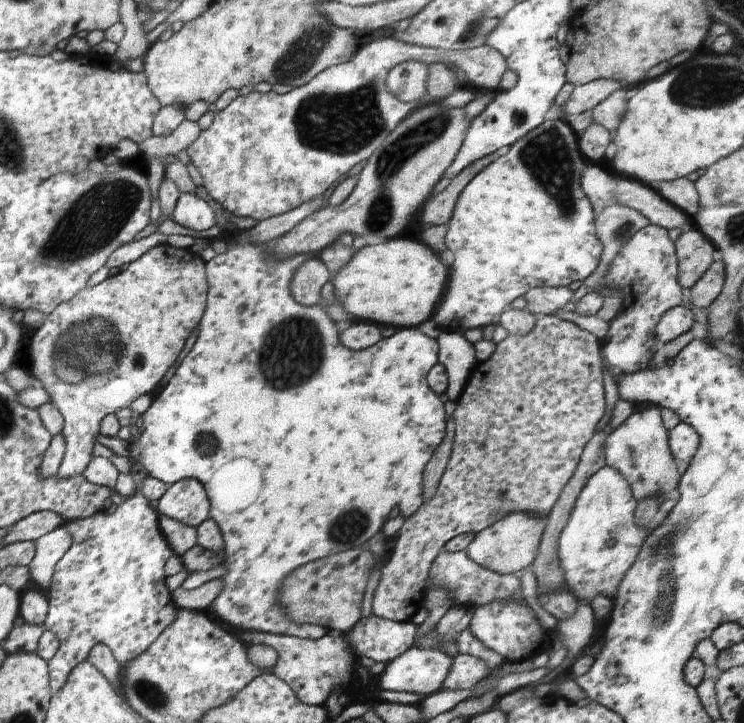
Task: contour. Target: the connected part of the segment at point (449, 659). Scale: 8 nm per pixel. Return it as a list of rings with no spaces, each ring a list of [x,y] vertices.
[[[410,647],[387,663],[379,685],[384,690],[414,692],[422,697],[442,689],[455,656],[441,649]]]

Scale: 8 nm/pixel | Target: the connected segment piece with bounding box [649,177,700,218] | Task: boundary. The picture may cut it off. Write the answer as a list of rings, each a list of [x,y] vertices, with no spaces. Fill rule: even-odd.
[[[686,177],[651,183],[649,187],[657,191],[669,203],[683,210],[690,218],[694,218],[700,208],[695,183]]]

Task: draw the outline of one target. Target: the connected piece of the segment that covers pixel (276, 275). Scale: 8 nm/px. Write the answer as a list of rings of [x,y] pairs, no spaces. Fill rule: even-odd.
[[[229,244],[226,252],[209,253],[210,261],[205,262],[208,283],[207,308],[200,322],[200,332],[193,348],[176,369],[175,374],[163,390],[151,402],[142,415],[144,432],[138,440],[130,444],[129,458],[132,463],[140,462],[142,468],[152,478],[166,484],[180,479],[198,480],[206,489],[210,501],[209,517],[216,522],[224,539],[226,554],[226,576],[222,576],[222,592],[210,604],[209,609],[236,630],[256,630],[274,635],[288,635],[301,639],[316,640],[328,634],[325,628],[311,624],[294,624],[282,604],[280,604],[280,586],[284,578],[296,568],[314,562],[331,554],[360,547],[368,542],[384,523],[390,512],[398,506],[404,519],[412,516],[423,503],[423,473],[428,460],[440,446],[446,436],[446,412],[440,395],[428,386],[428,371],[438,363],[439,344],[436,339],[424,335],[419,327],[401,328],[392,336],[383,337],[380,342],[366,350],[354,351],[342,346],[336,323],[330,318],[327,308],[321,304],[302,306],[290,294],[290,282],[296,268],[300,268],[310,254],[298,254],[286,260],[276,260],[268,254],[267,244]]]

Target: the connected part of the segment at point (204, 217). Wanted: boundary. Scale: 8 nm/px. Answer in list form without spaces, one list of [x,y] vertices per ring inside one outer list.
[[[181,194],[171,214],[177,224],[194,232],[204,232],[216,225],[216,212],[198,194]]]

